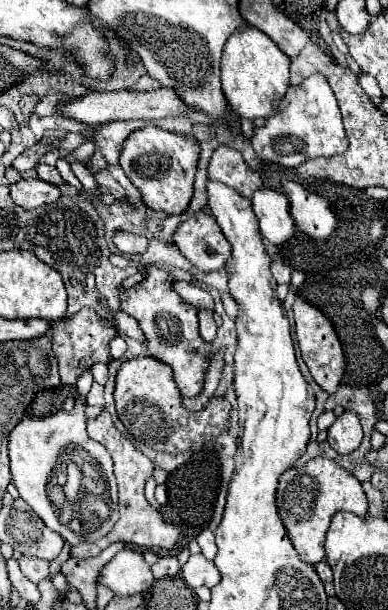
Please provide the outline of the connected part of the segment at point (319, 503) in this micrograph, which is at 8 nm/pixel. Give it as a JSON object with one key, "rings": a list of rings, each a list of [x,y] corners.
{"rings":[[[315,457],[307,461],[307,465],[295,473],[295,467],[287,469],[279,477],[277,485],[277,511],[281,521],[285,523],[285,531],[293,541],[293,547],[299,553],[299,559],[317,565],[325,557],[325,533],[329,529],[329,521],[337,511],[351,511],[357,515],[367,515],[367,497],[361,483],[339,463],[325,457]]]}

